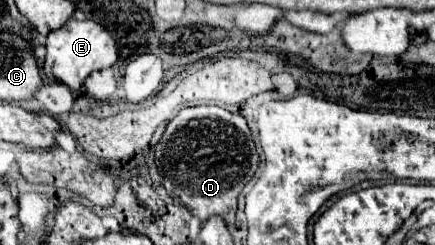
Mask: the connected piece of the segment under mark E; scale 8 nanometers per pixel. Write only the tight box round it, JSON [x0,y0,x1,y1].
[44,18,118,90]

